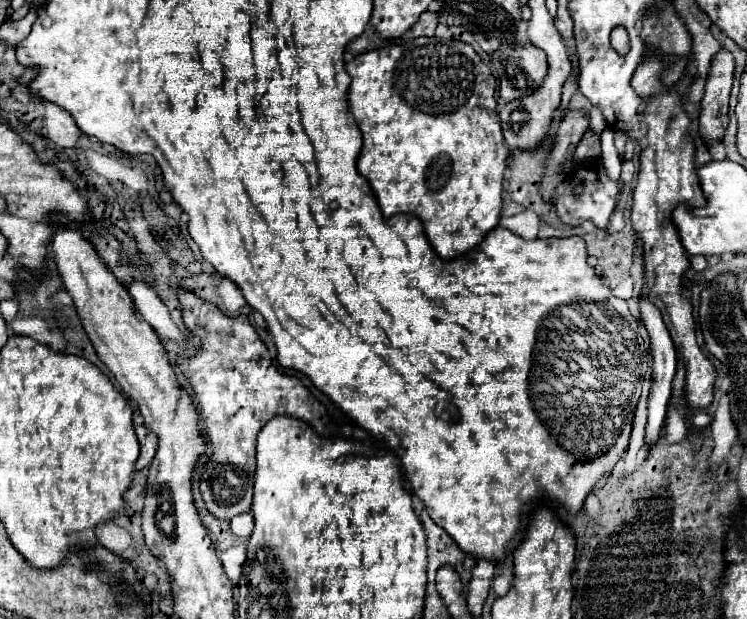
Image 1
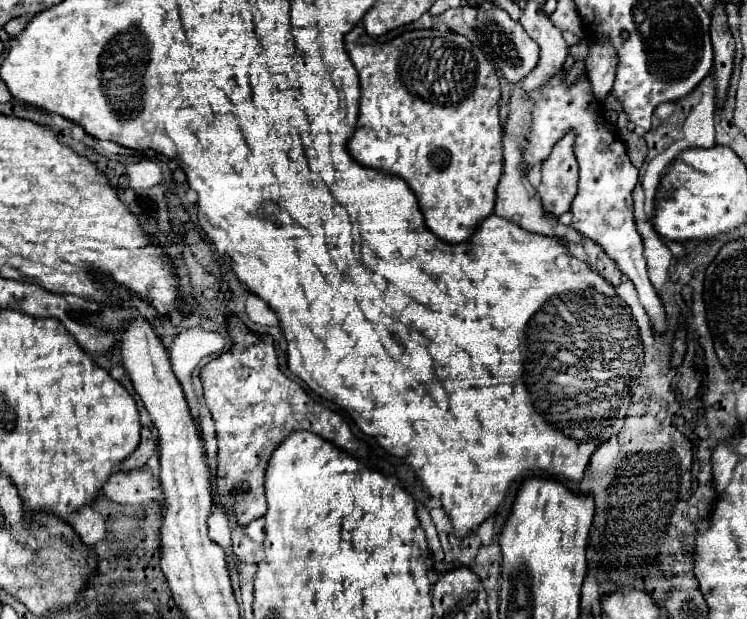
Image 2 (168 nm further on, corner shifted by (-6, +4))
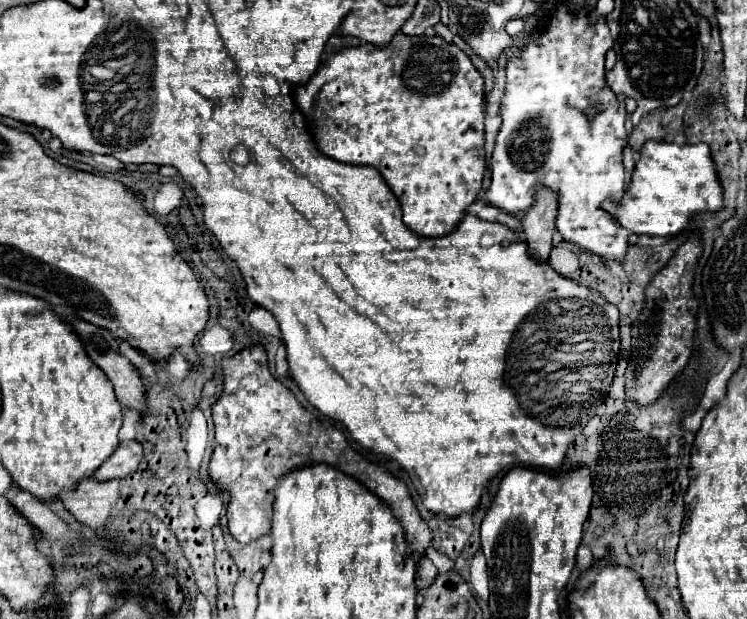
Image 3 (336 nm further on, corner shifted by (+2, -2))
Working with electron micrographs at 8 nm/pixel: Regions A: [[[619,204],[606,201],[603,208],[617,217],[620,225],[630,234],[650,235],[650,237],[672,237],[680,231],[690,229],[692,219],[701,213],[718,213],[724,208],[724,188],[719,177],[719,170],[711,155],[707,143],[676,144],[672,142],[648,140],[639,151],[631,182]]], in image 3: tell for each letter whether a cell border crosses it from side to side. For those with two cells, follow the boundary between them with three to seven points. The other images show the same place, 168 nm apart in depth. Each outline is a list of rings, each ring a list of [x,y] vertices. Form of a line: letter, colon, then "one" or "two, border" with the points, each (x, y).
A: one

